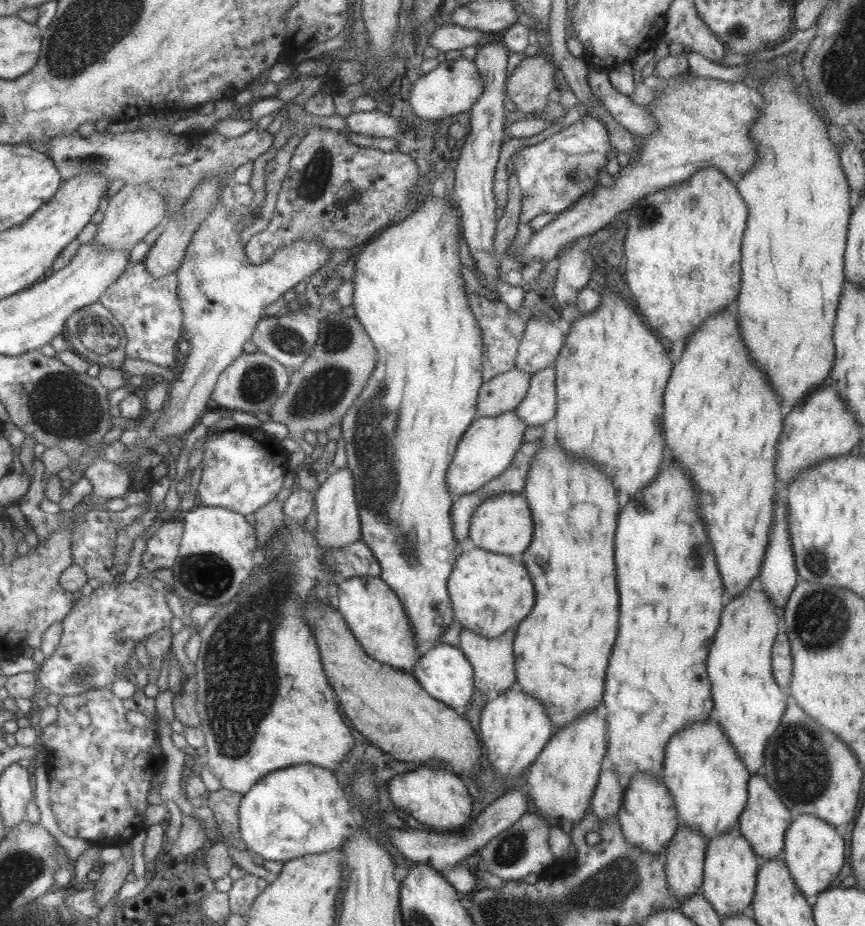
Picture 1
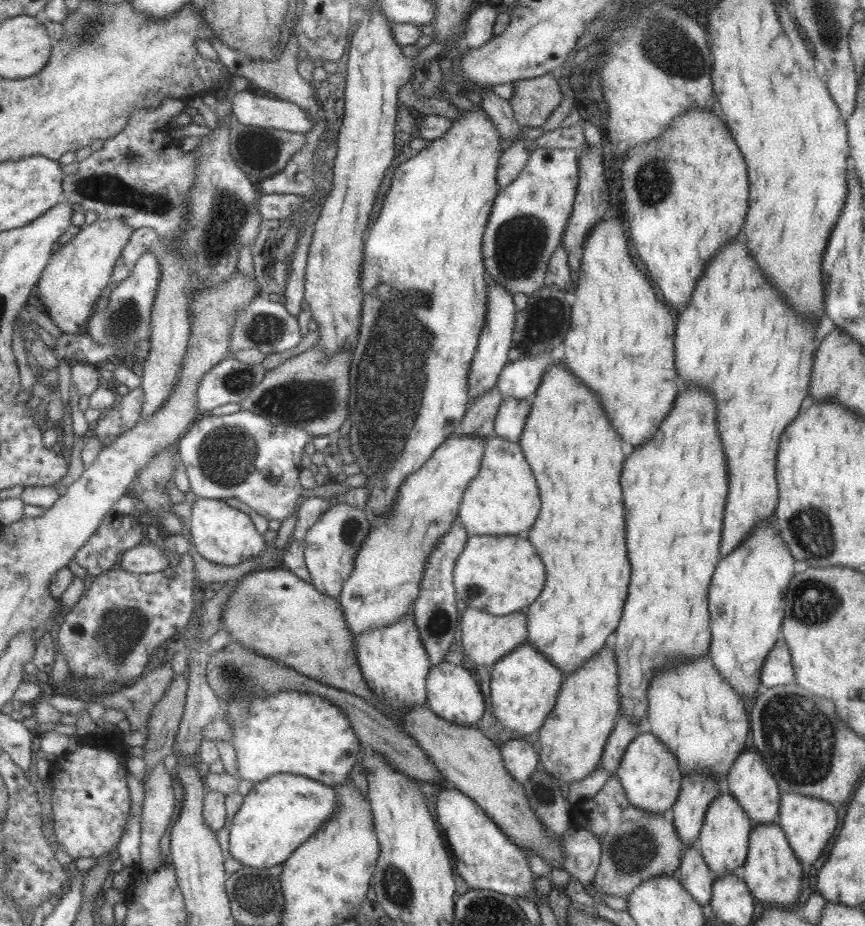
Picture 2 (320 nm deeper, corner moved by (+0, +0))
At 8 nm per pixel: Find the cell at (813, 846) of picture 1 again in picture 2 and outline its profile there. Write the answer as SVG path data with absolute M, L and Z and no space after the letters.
M782 792L779 799L777 824L785 833L794 855L805 864L811 864L823 852L827 840L831 838L837 826L837 814L833 804L820 798L799 793Z

